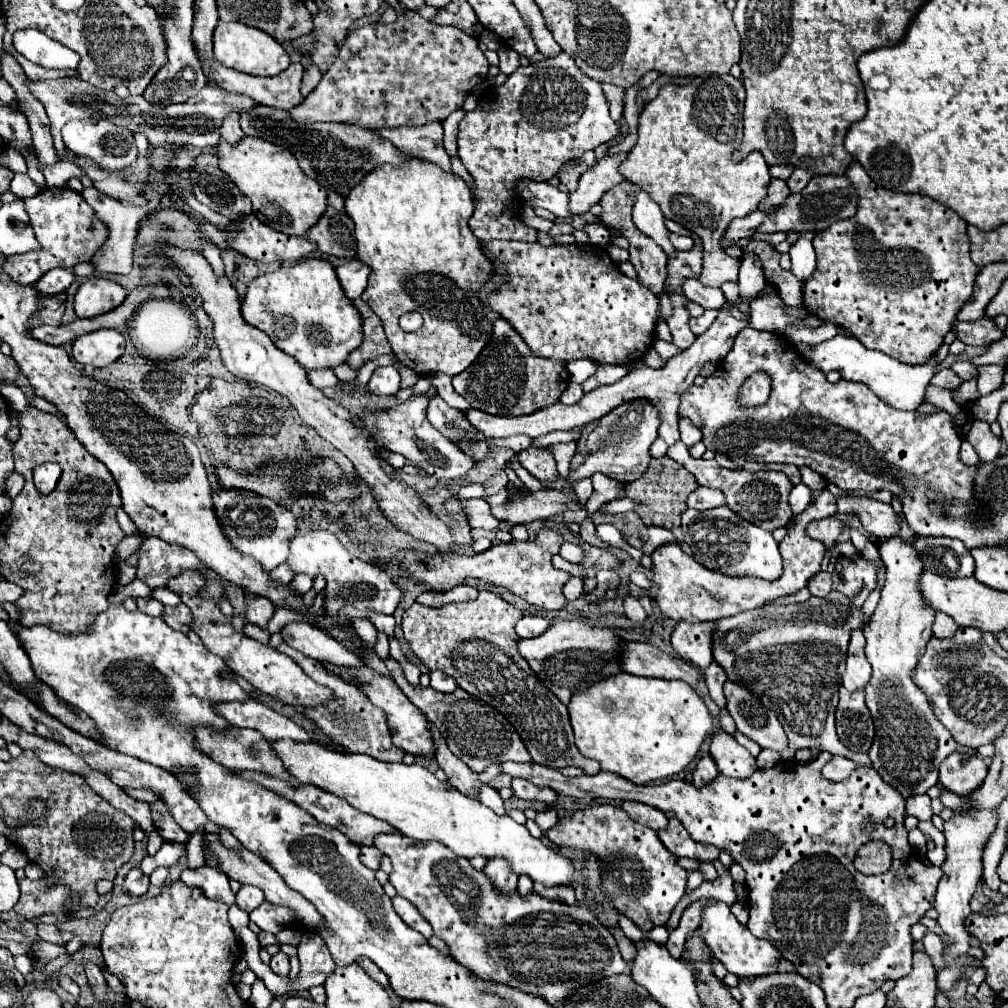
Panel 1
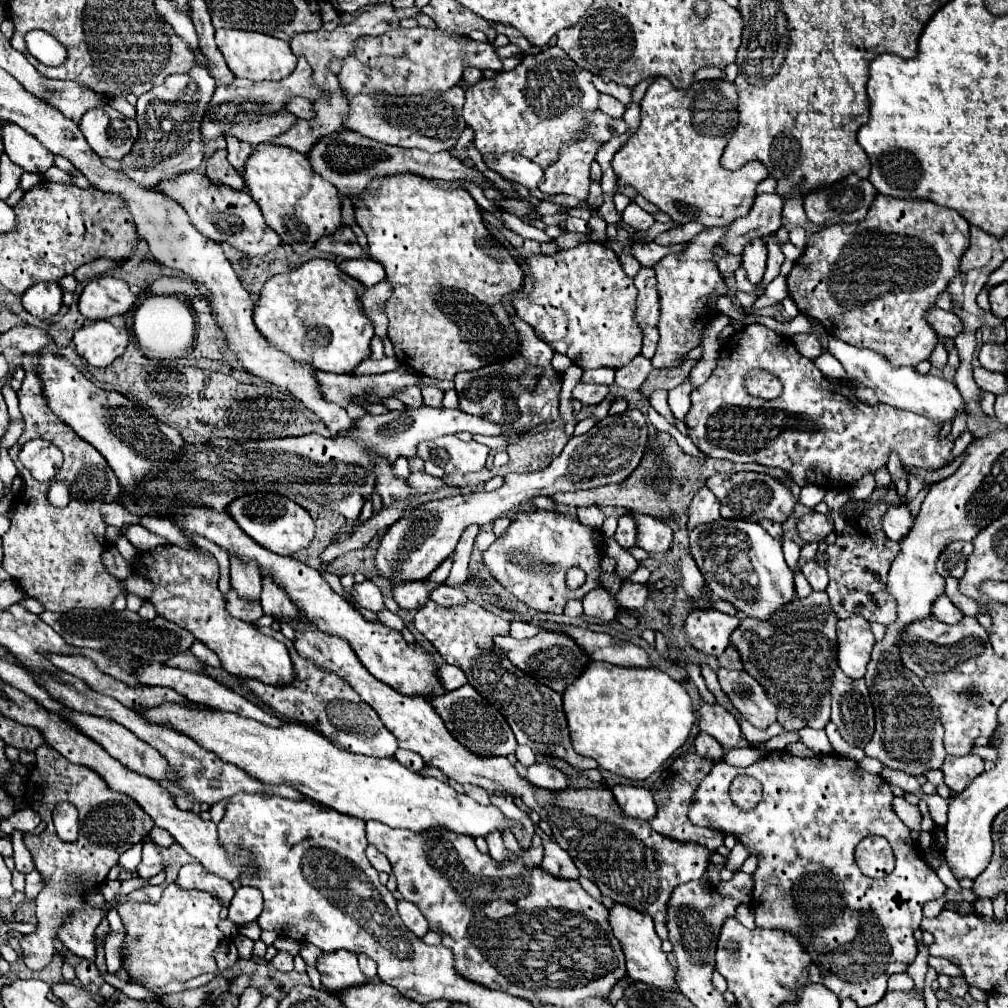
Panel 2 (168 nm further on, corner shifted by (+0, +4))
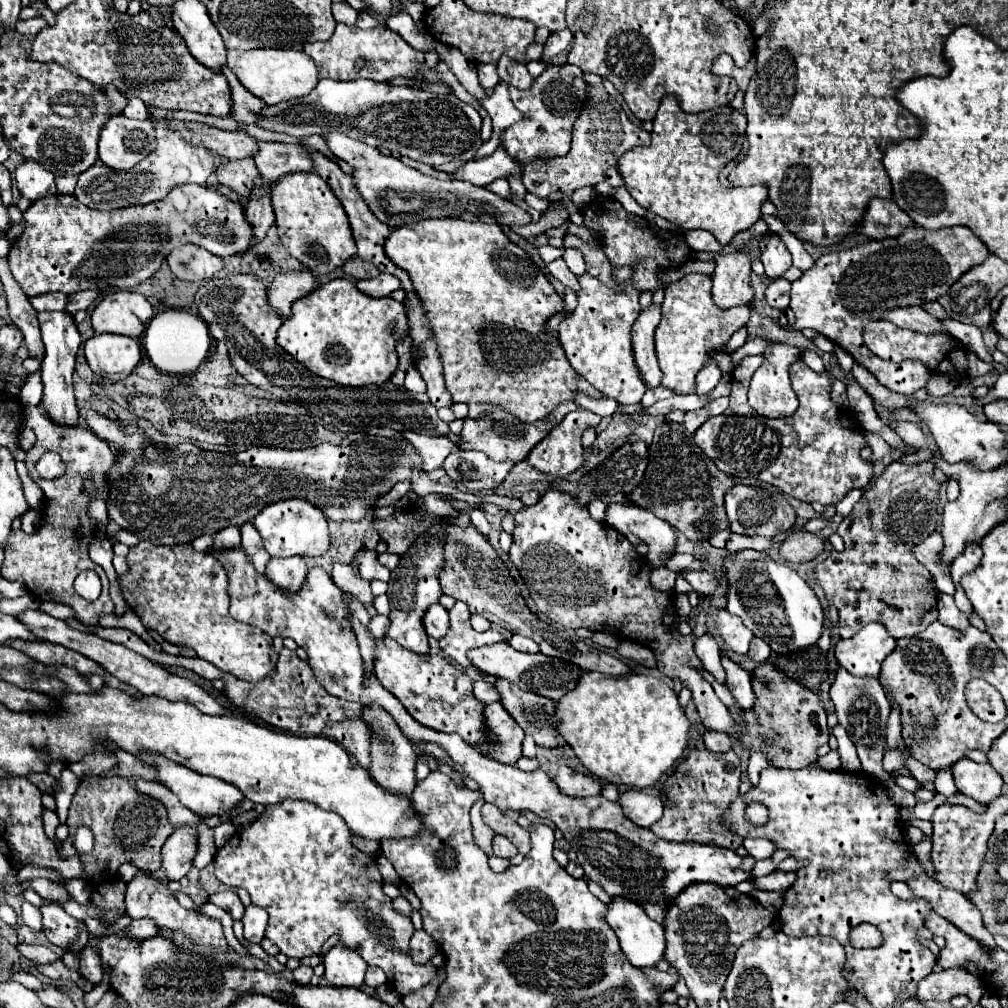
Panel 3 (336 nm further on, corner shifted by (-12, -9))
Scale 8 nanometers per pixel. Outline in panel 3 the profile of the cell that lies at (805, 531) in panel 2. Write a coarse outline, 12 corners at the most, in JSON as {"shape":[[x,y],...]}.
{"shape":[[794,532],[780,546],[782,558],[808,562],[824,552],[812,532]]}

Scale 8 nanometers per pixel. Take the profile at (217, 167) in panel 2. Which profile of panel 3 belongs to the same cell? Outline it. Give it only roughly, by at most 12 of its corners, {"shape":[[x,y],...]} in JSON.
{"shape":[[228,160],[218,182],[240,196],[252,190],[254,160]]}

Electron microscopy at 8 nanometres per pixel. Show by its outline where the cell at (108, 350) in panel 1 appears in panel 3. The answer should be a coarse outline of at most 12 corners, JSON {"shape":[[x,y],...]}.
{"shape":[[96,334],[84,344],[94,374],[124,380],[142,360],[138,340]]}

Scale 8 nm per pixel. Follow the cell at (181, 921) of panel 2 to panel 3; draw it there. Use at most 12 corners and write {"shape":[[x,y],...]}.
{"shape":[[150,872],[126,890],[126,914],[228,952],[222,924],[182,908]]}

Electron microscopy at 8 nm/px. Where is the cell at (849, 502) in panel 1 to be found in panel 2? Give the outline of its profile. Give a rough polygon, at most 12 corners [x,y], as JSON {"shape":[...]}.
{"shape":[[890,507],[882,521],[892,541],[902,541],[914,525],[908,507]]}

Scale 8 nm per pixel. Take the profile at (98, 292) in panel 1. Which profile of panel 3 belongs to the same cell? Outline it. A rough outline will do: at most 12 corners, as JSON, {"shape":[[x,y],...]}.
{"shape":[[116,290],[94,308],[97,334],[138,338],[152,306],[142,294]]}

